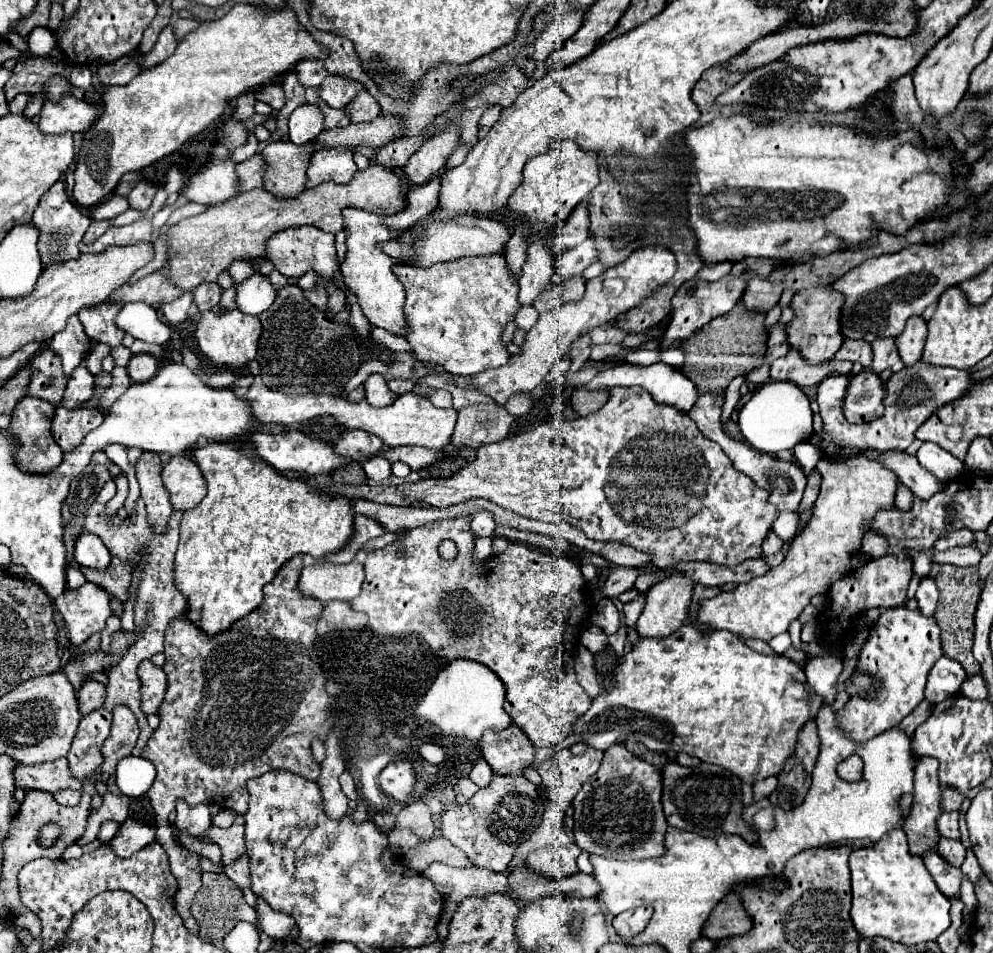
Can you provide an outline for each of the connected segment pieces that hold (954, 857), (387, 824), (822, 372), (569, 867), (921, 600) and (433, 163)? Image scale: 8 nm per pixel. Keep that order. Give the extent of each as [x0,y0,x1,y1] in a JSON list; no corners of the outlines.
[[938,837,966,867],[372,813,394,833],[770,351,852,387],[526,819,580,879],[916,579,938,617],[402,127,458,185]]

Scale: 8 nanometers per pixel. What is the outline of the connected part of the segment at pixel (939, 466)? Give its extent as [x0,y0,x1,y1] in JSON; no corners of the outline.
[916,443,965,483]

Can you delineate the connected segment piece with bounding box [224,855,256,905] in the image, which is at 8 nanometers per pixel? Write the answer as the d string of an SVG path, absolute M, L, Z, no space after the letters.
M240 857L238 861L234 861L232 865L228 865L224 869L224 873L242 889L244 899L248 905L256 905L256 895L250 889L250 871L248 871L248 857Z

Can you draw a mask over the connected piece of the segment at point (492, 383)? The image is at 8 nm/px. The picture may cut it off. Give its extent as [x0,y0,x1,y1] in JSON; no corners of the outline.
[454,247,676,405]

